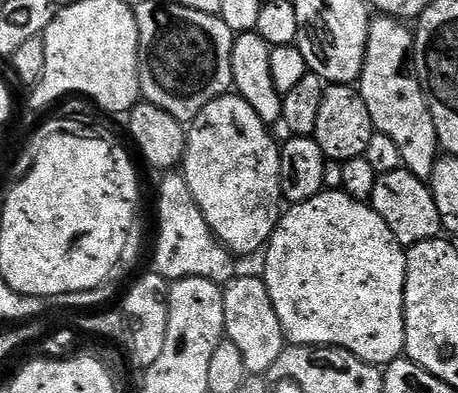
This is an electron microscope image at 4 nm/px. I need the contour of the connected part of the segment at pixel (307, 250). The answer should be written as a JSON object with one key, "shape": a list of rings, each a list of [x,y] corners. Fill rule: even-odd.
{"shape":[[[325,191],[314,199],[303,201],[297,205],[285,208],[276,229],[272,233],[266,248],[263,250],[264,270],[262,276],[266,283],[266,291],[270,291],[270,303],[274,303],[274,311],[278,311],[278,323],[282,323],[285,342],[293,345],[318,345],[321,347],[335,347],[353,353],[371,365],[387,367],[392,361],[404,357],[404,340],[406,327],[404,326],[404,288],[406,287],[406,249],[394,239],[394,231],[386,227],[382,215],[372,210],[371,204],[355,201],[343,191]]]}

